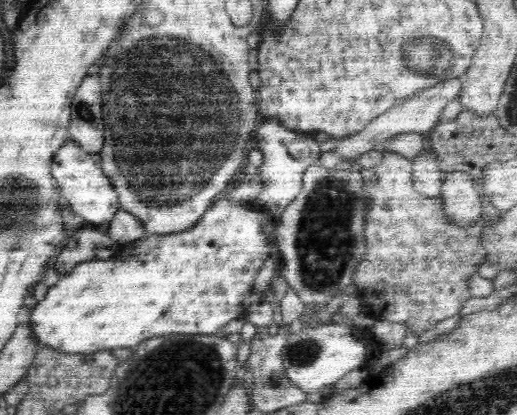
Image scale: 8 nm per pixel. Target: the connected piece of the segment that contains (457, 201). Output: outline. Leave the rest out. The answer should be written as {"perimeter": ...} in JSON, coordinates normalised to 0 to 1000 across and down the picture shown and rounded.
{"perimeter":[[[861,417],[851,472],[857,477],[857,511],[878,545],[905,549],[930,535],[936,499],[928,460],[905,417]]]}

